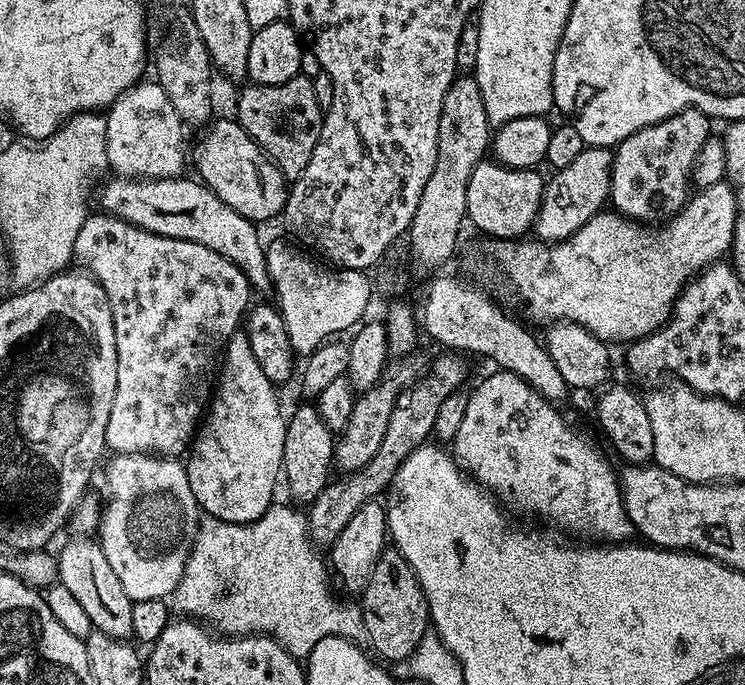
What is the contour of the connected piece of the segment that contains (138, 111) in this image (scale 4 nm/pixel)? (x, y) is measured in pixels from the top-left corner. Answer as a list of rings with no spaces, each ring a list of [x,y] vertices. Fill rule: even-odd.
[[[141,82],[127,90],[114,101],[112,107],[106,112],[106,154],[108,155],[108,168],[117,177],[135,178],[137,180],[171,180],[179,177],[184,168],[184,132],[185,125],[180,123],[178,110],[170,98],[166,98],[166,90],[155,82]]]

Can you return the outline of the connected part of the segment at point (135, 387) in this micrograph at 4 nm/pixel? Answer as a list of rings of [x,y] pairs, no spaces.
[[[89,214],[86,222],[82,222],[82,230],[78,230],[78,238],[74,238],[72,255],[75,263],[89,276],[93,276],[102,286],[102,290],[106,290],[106,298],[110,302],[110,314],[114,318],[114,334],[118,350],[118,386],[114,394],[114,402],[110,406],[110,422],[106,422],[107,447],[113,453],[122,456],[142,452],[176,458],[187,453],[210,403],[210,397],[213,395],[214,381],[218,376],[218,365],[221,363],[224,347],[228,345],[228,339],[241,327],[242,317],[250,307],[250,301],[253,299],[251,296],[254,296],[254,289],[248,285],[246,274],[242,274],[242,270],[234,266],[234,262],[222,258],[222,254],[214,254],[214,250],[206,246],[198,246],[198,242],[166,238],[162,234],[142,230],[130,222],[120,220],[117,216],[103,214]]]

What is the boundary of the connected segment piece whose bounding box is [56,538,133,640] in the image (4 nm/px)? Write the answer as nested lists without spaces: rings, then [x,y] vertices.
[[[73,538],[56,556],[58,583],[71,590],[74,599],[86,609],[93,629],[110,638],[128,640],[132,634],[130,626],[131,598],[122,590],[122,582],[110,567],[106,554],[100,549],[99,543],[92,538]]]

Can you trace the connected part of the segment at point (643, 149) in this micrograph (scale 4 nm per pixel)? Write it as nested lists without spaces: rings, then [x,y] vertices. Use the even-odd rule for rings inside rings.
[[[693,108],[638,130],[617,144],[612,157],[610,204],[629,220],[667,222],[689,203],[692,167],[709,143],[710,117]]]

